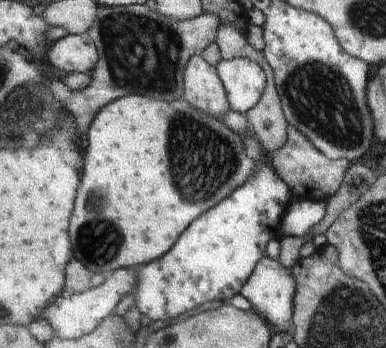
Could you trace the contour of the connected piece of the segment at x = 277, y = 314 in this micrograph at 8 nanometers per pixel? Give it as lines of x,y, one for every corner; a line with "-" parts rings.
265,255
255,267
254,274
245,283
241,295
251,304
254,310
265,319
275,331
286,331
287,326
293,323
295,312
295,293
298,284
295,280
292,269
285,268
279,260
273,260

